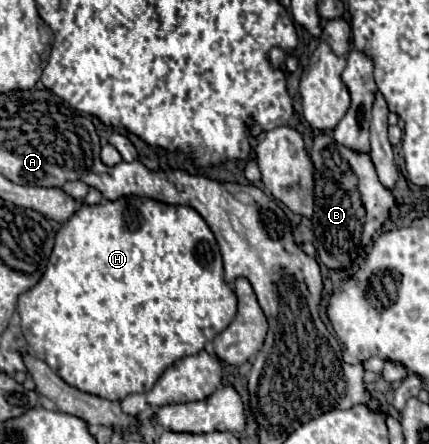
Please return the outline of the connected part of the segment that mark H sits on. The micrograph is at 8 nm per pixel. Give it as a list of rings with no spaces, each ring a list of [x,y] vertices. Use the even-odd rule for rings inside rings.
[[[120,197],[116,201],[102,201],[98,205],[82,205],[66,223],[68,225],[62,225],[56,233],[54,249],[42,279],[18,297],[16,309],[22,317],[20,327],[24,339],[32,347],[34,355],[72,387],[78,387],[80,391],[90,391],[92,395],[102,395],[102,399],[124,399],[130,393],[146,393],[150,391],[150,387],[154,387],[158,375],[162,375],[162,371],[170,363],[174,363],[174,359],[182,359],[182,355],[196,355],[204,349],[206,341],[214,339],[214,335],[218,335],[218,331],[224,331],[230,325],[230,319],[234,319],[236,295],[224,281],[218,243],[196,209],[186,205],[166,205],[148,197]]]

